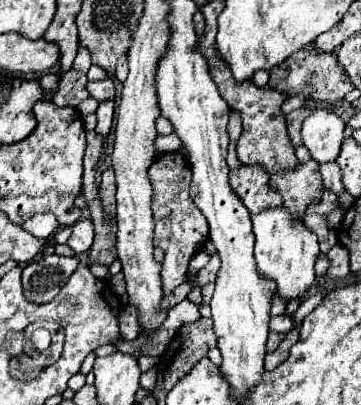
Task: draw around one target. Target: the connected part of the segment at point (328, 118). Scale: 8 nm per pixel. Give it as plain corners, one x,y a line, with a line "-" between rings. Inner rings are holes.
314,109
302,123
302,143
318,163
334,161
344,139
344,121
326,109

